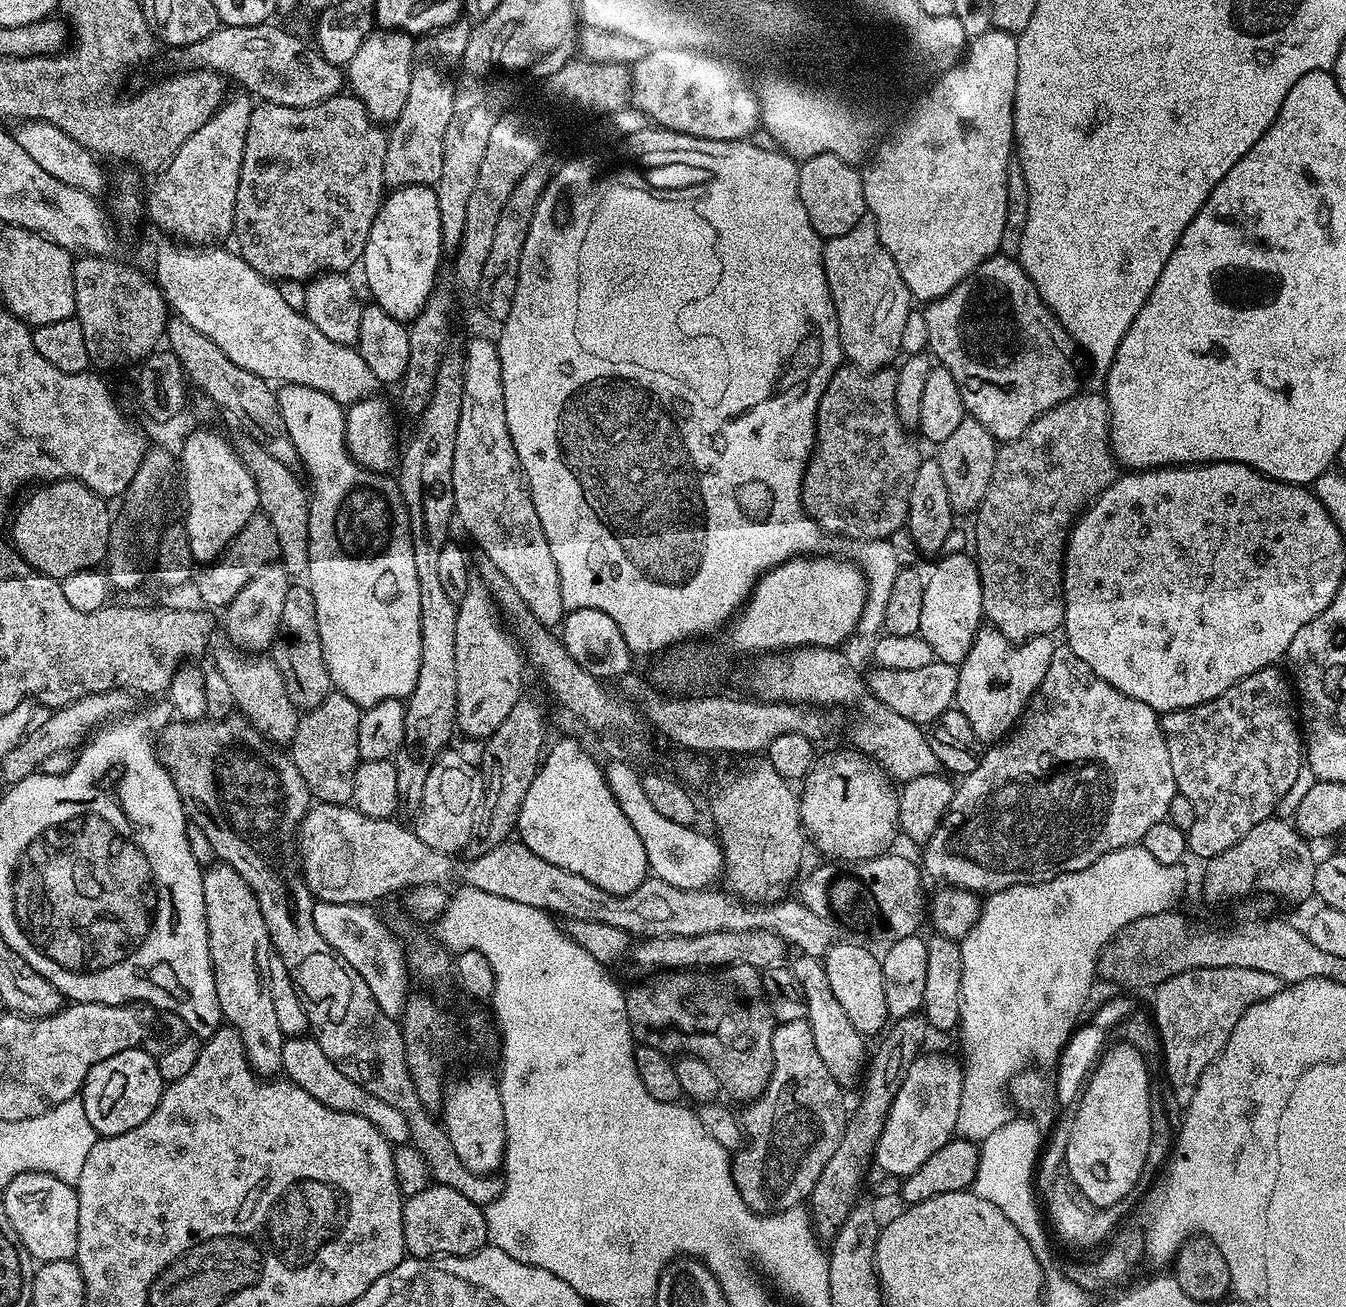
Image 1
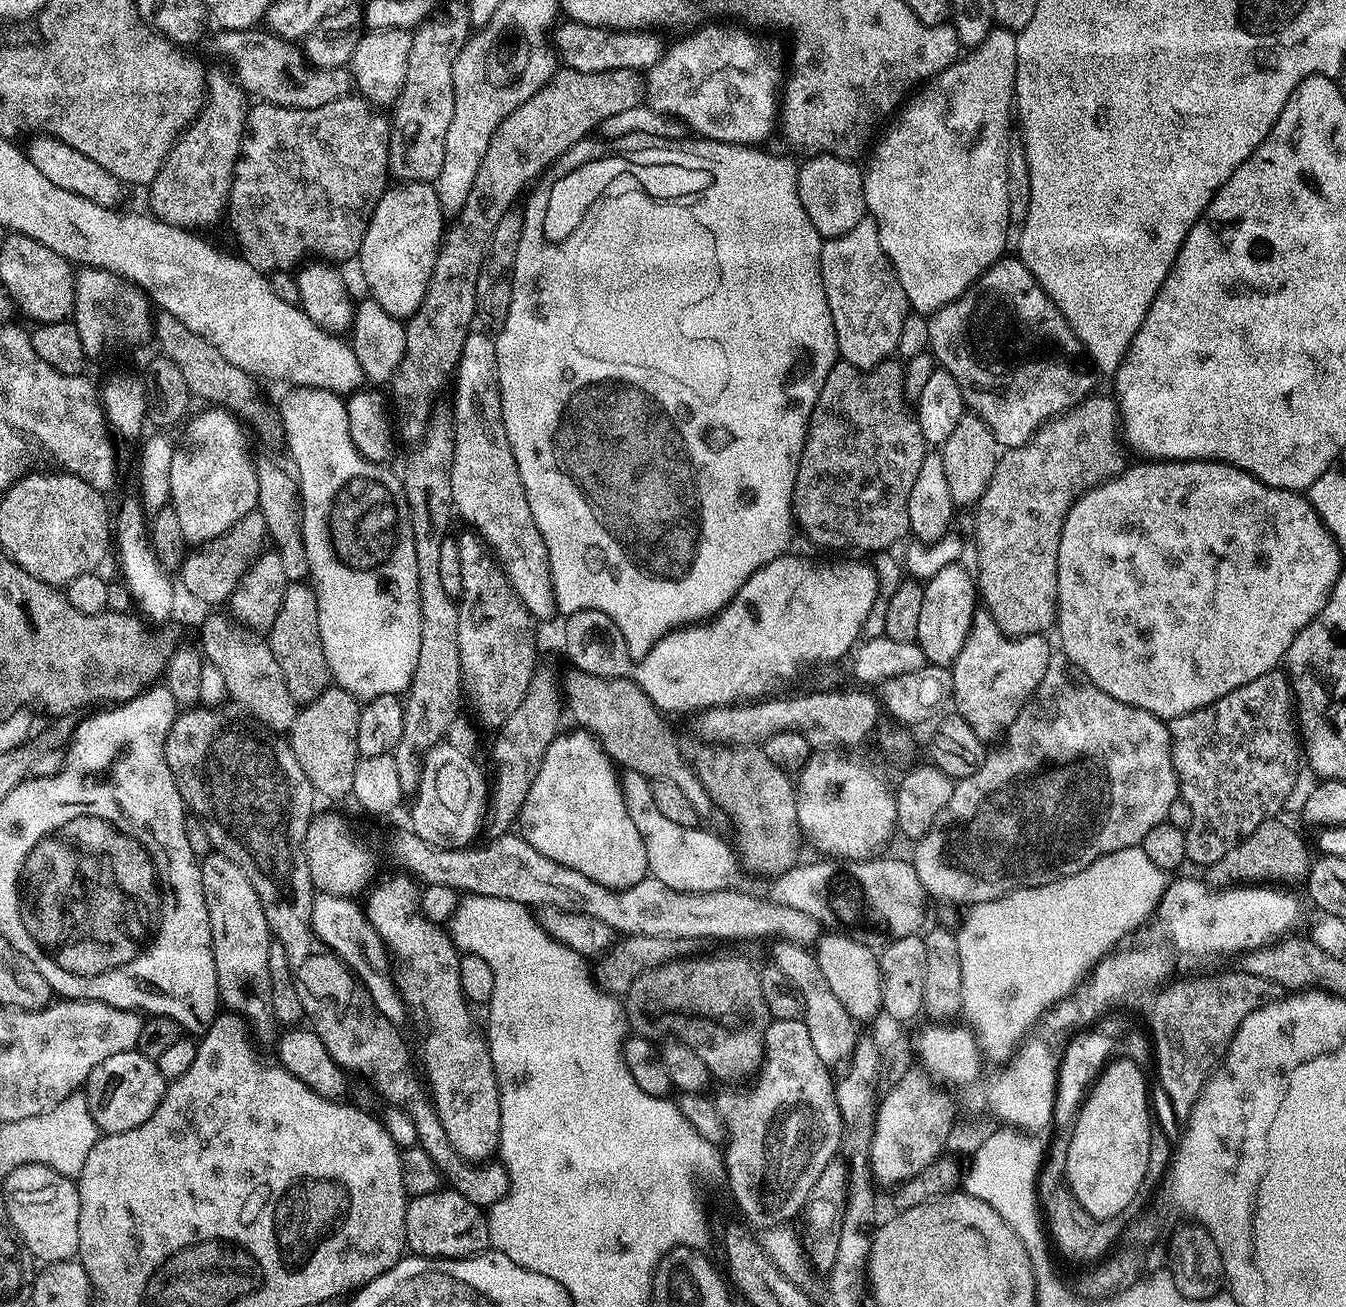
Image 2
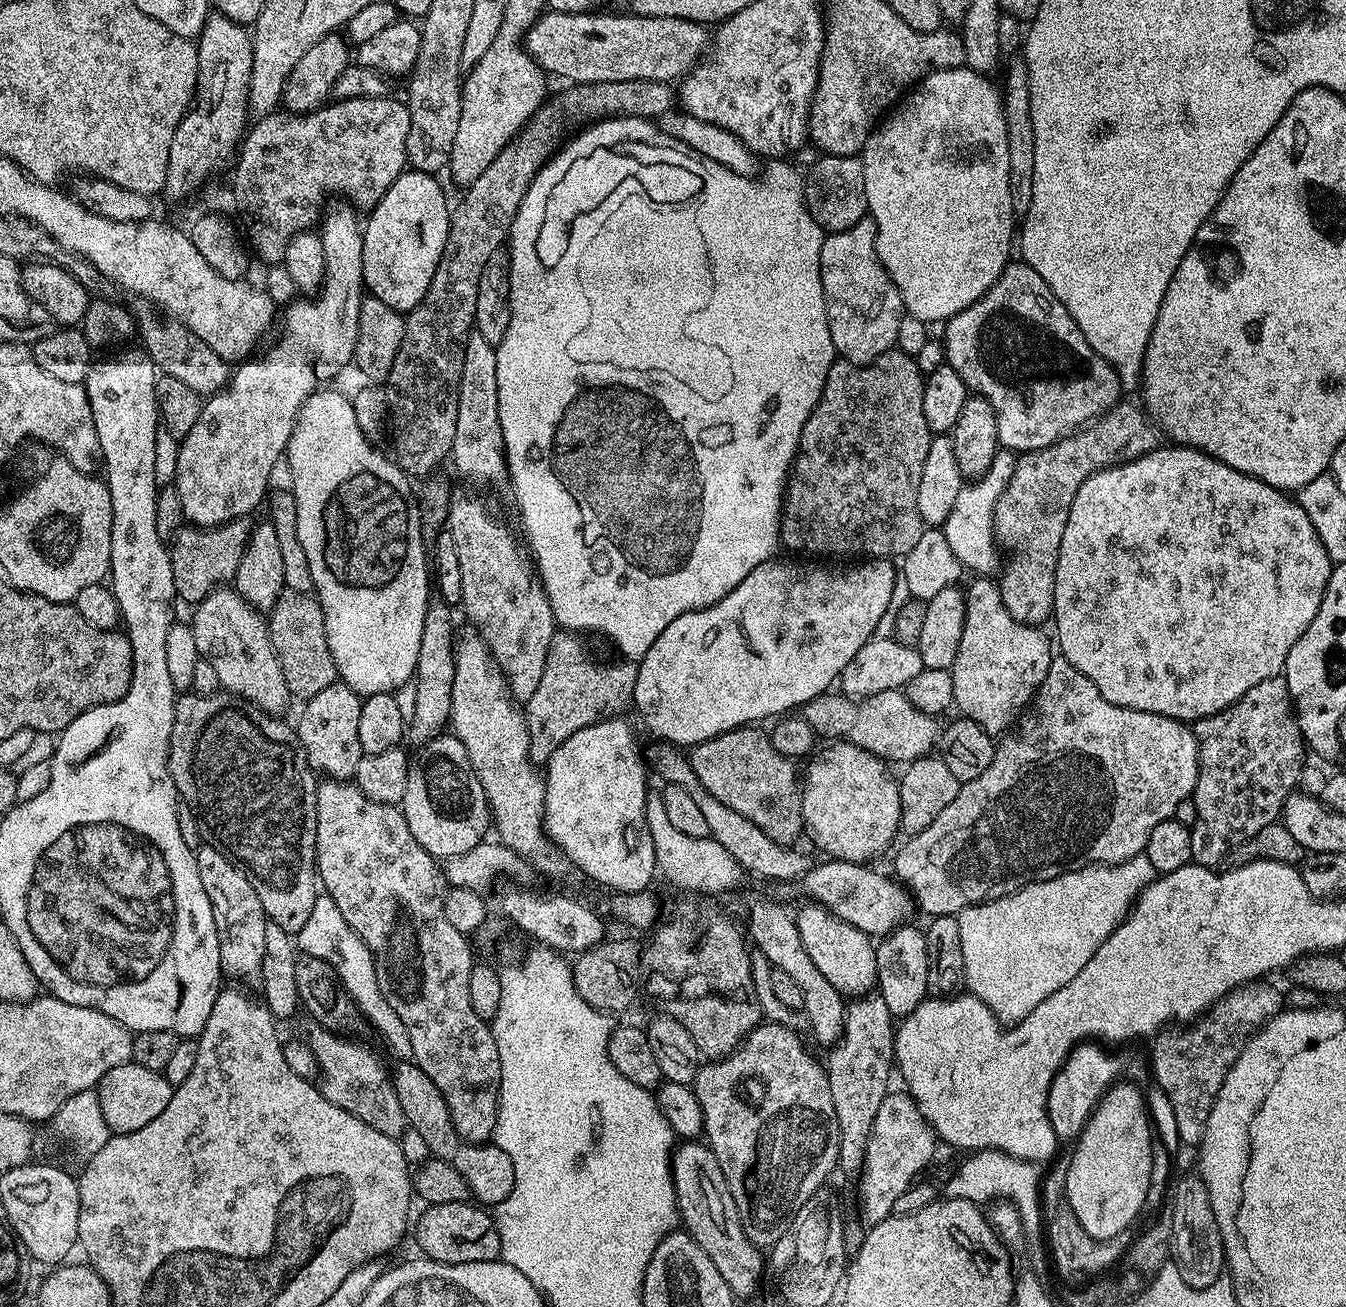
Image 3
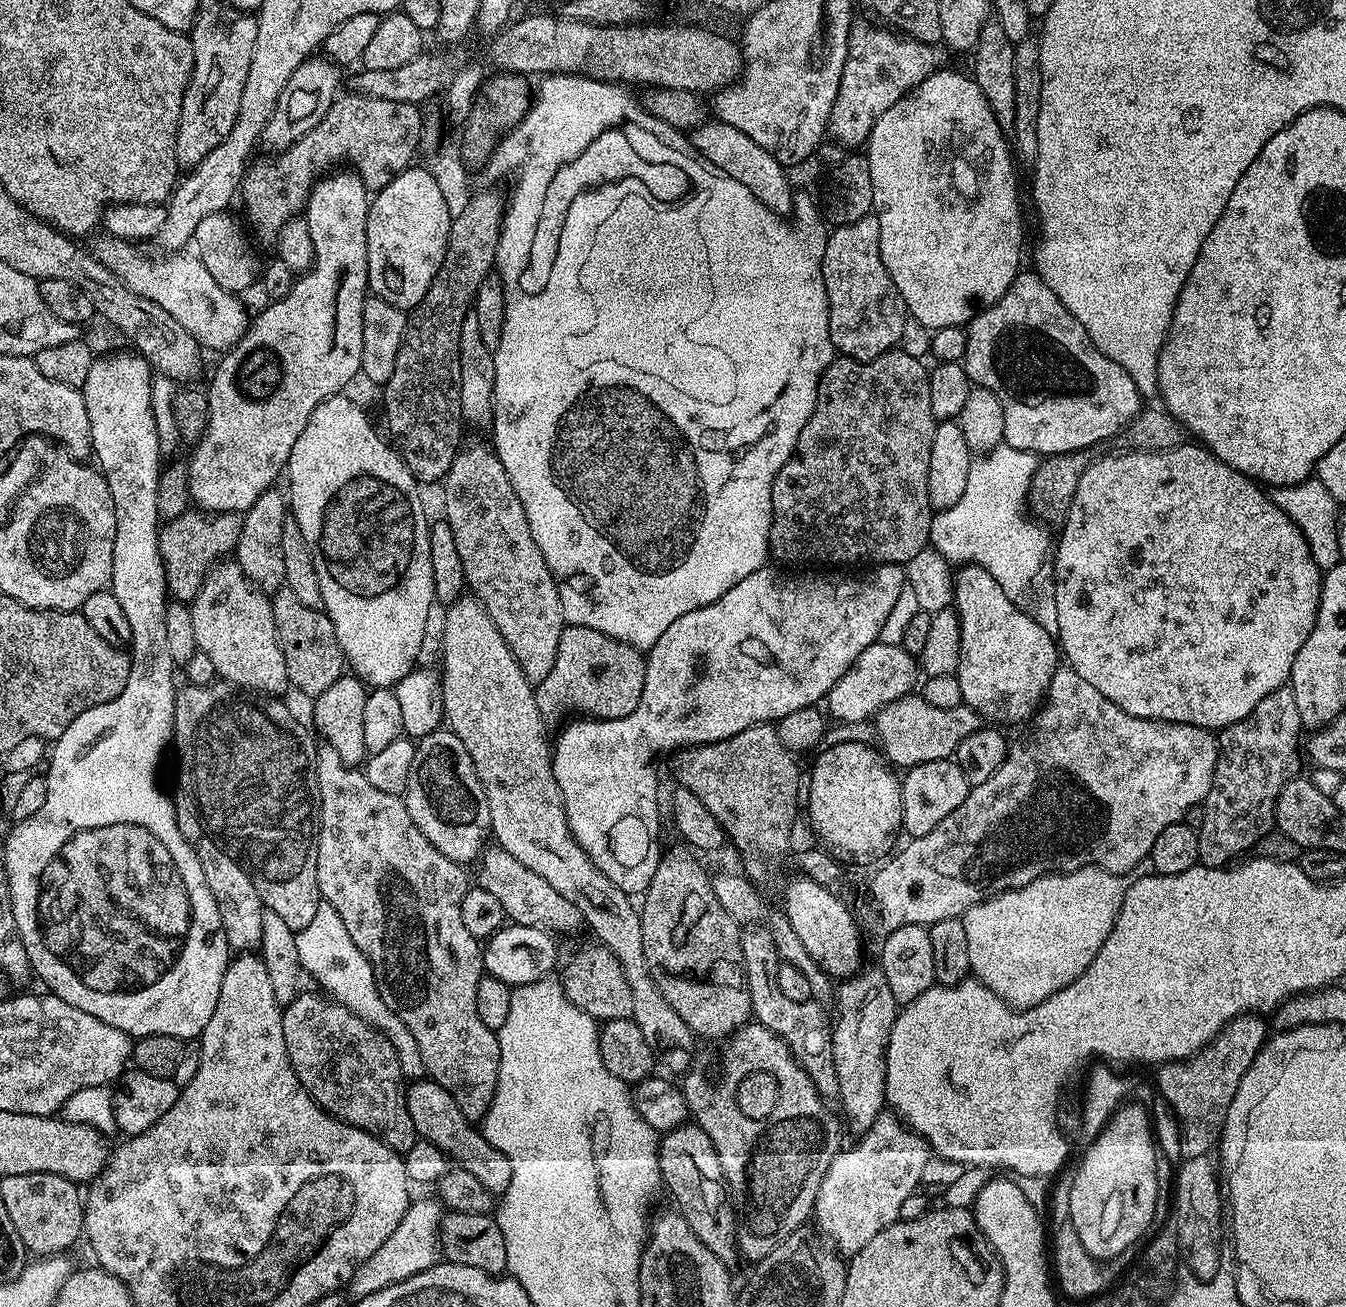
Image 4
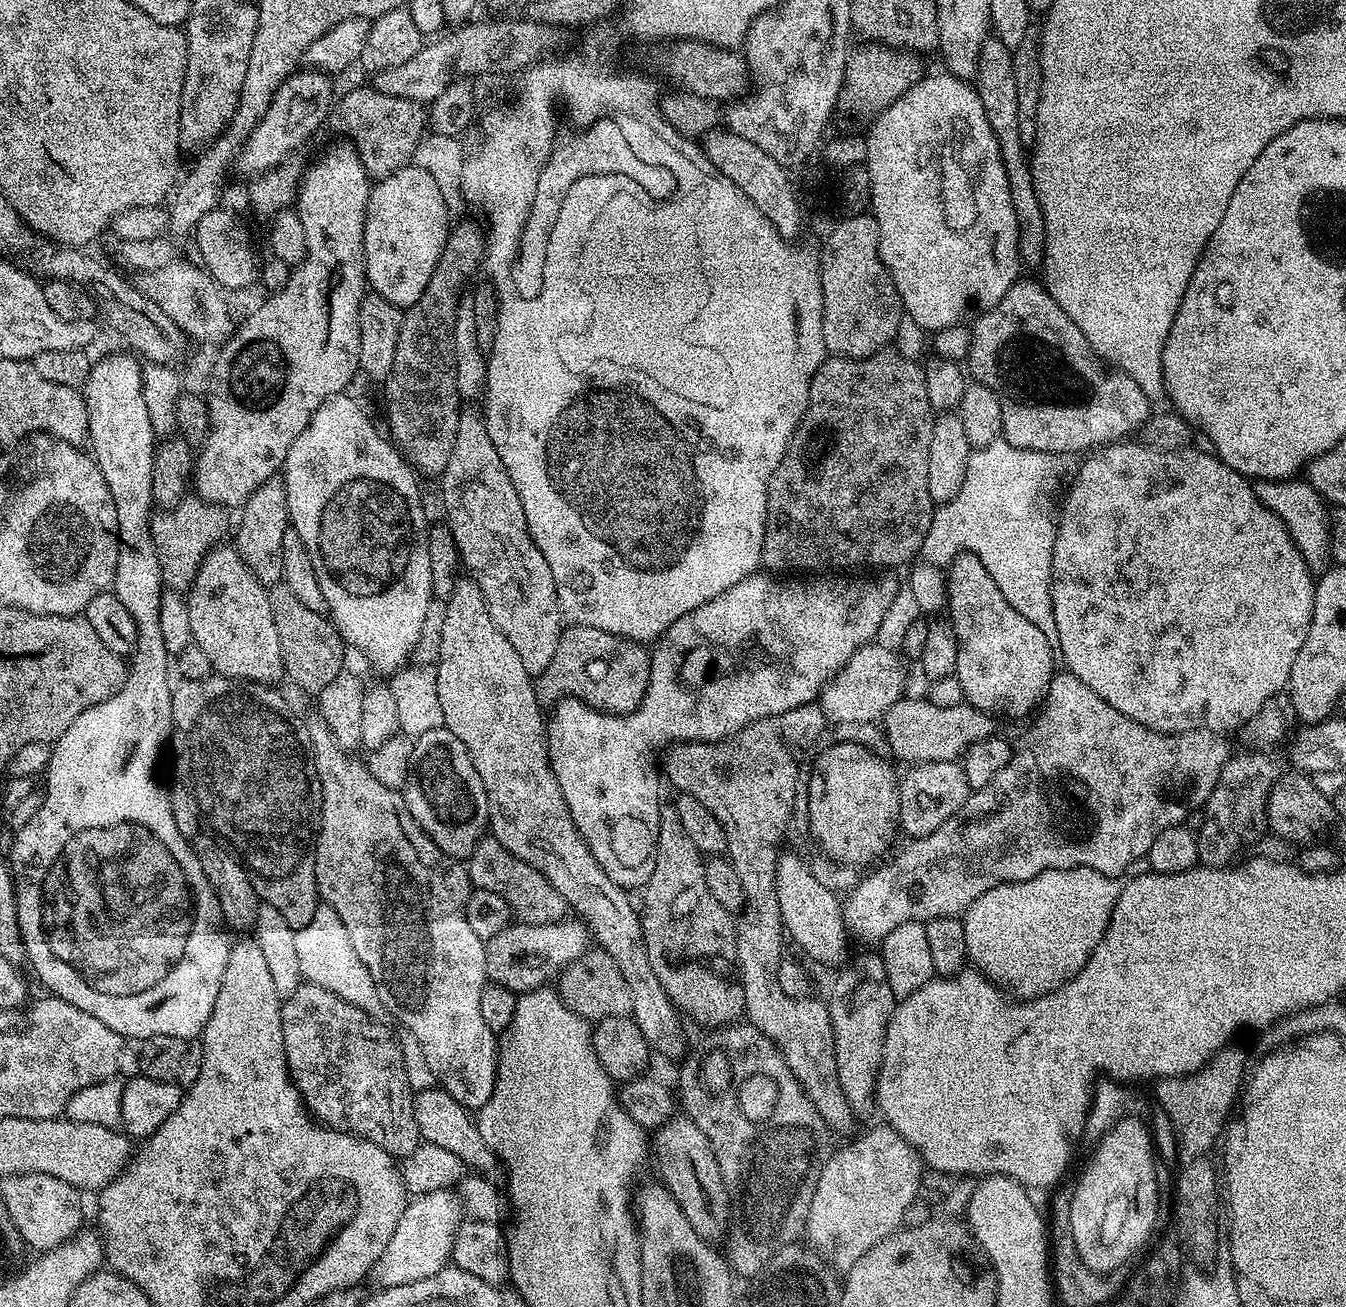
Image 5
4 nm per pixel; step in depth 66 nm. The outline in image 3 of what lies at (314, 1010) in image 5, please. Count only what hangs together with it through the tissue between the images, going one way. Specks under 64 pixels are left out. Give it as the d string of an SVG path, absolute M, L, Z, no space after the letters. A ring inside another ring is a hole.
M323 1026L313 1029L306 1036L306 1043L316 1059L320 1093L330 1102L334 1102L334 1106L342 1106L342 1110L354 1114L354 1118L362 1118L366 1126L374 1126L378 1134L393 1138L403 1136L409 1127L408 1119L402 1110L402 1102L398 1102L389 1069L384 1069L384 1064L376 1057L375 1050L364 1044L355 1044L352 1041L355 1039L330 1032Z

